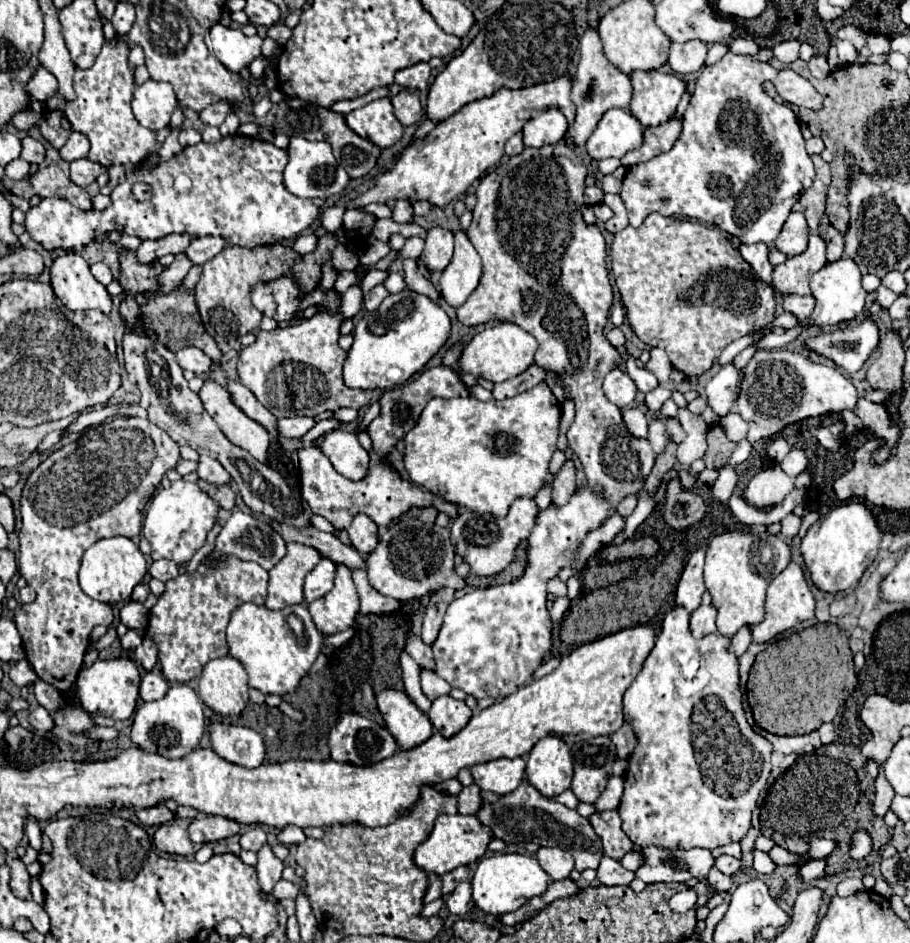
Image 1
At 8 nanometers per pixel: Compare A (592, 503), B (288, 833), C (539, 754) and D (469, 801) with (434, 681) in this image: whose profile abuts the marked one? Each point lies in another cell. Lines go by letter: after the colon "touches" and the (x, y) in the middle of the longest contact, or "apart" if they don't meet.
A: touches (443, 679)
B: apart
C: apart
D: apart

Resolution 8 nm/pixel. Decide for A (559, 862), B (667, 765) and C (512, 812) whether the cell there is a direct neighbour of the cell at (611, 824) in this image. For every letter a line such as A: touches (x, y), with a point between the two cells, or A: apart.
A: apart
B: touches (623, 830)
C: touches (597, 835)

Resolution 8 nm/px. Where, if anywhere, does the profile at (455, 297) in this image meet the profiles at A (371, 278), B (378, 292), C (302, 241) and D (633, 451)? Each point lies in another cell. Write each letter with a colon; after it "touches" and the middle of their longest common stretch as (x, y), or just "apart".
A: apart
B: apart
C: apart
D: touches (481, 267)

